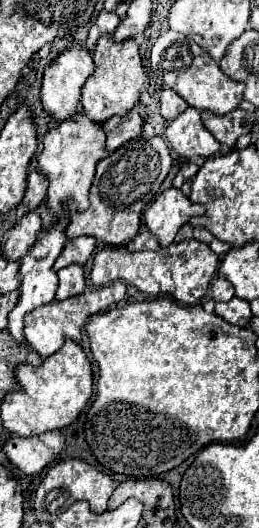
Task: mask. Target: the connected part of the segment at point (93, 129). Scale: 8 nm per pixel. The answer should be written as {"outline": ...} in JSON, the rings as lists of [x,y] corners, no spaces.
{"outline":[[[79,108],[77,114],[69,120],[63,120],[59,126],[51,126],[43,136],[43,152],[37,156],[37,170],[49,178],[47,206],[55,218],[63,212],[63,202],[69,202],[71,212],[85,210],[89,206],[89,186],[95,176],[97,162],[105,156],[105,132],[99,122],[87,118]]]}

